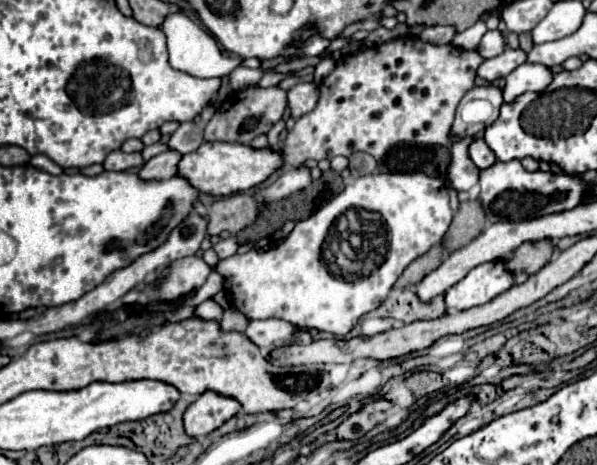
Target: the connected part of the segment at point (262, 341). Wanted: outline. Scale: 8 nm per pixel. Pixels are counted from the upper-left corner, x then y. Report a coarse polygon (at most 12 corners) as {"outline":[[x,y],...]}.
{"outline":[[278,318],[250,320],[246,336],[262,350],[312,334]]}

